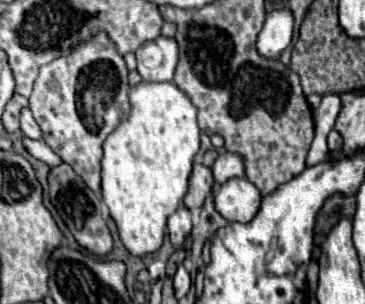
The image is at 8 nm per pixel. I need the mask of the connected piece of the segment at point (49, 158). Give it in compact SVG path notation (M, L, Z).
M22 137L22 145L26 147L26 151L32 155L32 157L36 157L36 159L40 159L40 161L44 161L46 165L50 165L50 167L56 167L62 159L44 143L44 141L40 141L40 139L30 139L30 137Z

